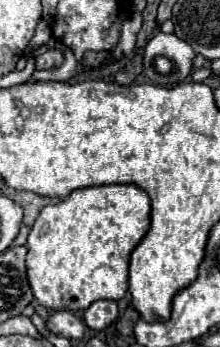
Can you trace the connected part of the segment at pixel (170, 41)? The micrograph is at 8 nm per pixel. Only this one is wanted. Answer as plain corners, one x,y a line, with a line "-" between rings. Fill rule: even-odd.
157,32
145,46
143,68
151,82
159,86
173,86
183,82
191,74
193,58
195,58
195,52
187,42
179,40
175,34
-
157,58
167,58
171,62
171,70
159,72
155,66

